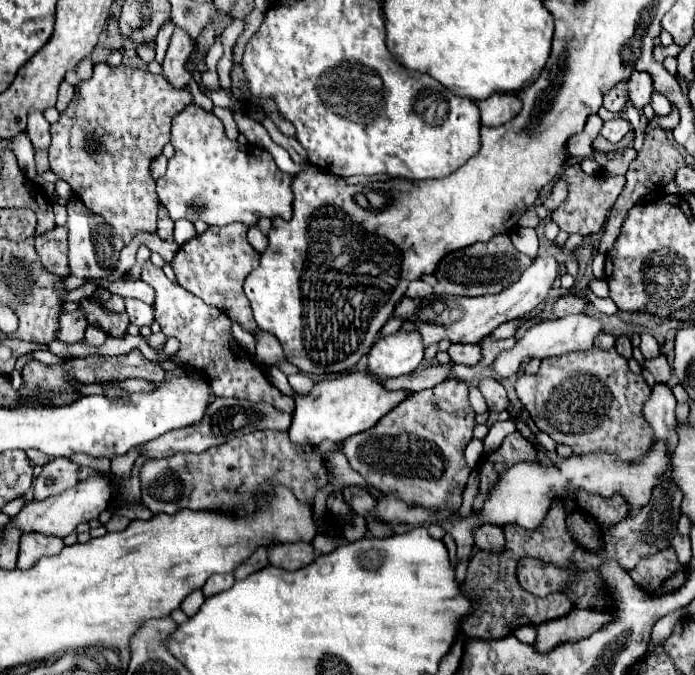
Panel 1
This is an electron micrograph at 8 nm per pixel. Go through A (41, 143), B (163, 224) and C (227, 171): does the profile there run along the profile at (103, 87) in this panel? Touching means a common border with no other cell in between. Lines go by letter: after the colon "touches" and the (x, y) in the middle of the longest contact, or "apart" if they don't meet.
A: touches (50, 137)
B: touches (156, 219)
C: touches (174, 116)

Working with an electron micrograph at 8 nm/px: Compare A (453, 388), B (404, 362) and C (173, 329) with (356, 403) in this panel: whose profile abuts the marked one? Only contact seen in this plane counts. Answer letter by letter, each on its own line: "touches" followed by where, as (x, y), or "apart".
A: touches (377, 423)
B: touches (374, 376)
C: touches (294, 404)

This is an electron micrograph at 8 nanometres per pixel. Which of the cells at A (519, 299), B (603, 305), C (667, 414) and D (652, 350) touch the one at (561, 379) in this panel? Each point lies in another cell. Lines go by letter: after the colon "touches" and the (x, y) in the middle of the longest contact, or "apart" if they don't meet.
A: apart
B: apart
C: touches (645, 419)
D: apart

